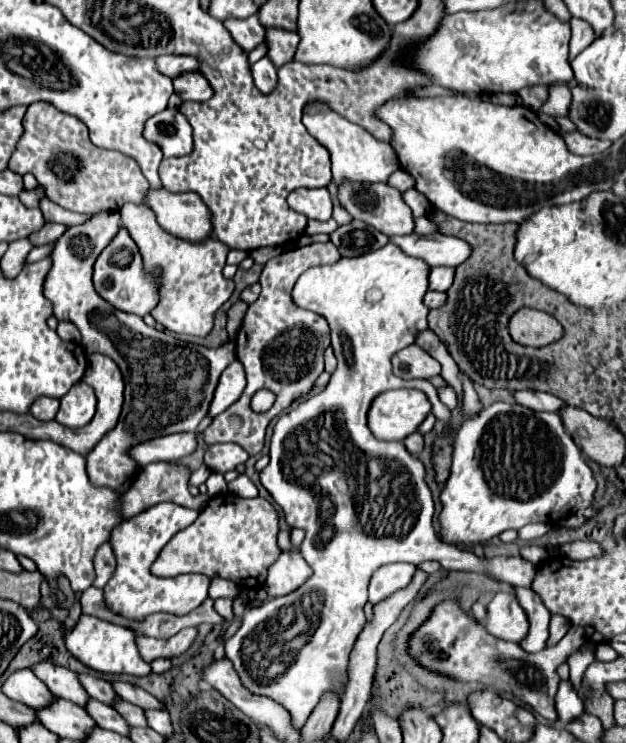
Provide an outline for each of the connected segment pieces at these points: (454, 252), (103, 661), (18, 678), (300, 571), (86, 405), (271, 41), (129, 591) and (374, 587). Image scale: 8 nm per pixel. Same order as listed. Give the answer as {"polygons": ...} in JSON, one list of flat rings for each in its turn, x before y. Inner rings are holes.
{"polygons":[[[406,234,406,236,392,236,392,244,396,244,404,254,424,260,428,266,452,266,456,268,470,256,470,246,464,240,444,234]],[[82,614,76,626,66,634,68,650,86,666,106,672,106,674,134,674,134,676,148,676,150,664,146,664,136,648,136,636,132,630,124,626,116,626,112,622,100,620,96,616]],[[30,668,12,672,2,684,2,692,8,698,22,702,30,708,44,708,54,698,52,692,46,688,46,684,42,684,42,680,38,680]],[[282,552,280,558,268,568,268,578,264,582,264,590,268,596,286,596,298,590,312,576,312,568,302,560,300,552]],[[78,382,62,398,56,420,68,428,80,428,92,420,94,412,96,412,94,390,86,382]],[[266,28,266,44,268,44,268,58,274,62,276,68,284,66,294,58,296,46,300,42,300,36,290,30,282,28]],[[156,504,146,512,124,520,118,528,114,528,114,536,110,540,118,566,114,576,104,588,106,606,116,614,126,618,142,620,154,612,168,612,168,614,188,614,196,606,200,606,208,598,210,580,202,574,182,574,178,578,158,578,150,572,150,566,158,558,158,552,164,548,168,540,190,526,198,518,198,512,188,508,178,508,178,504]],[[388,564,378,568,370,580,370,604,378,604,406,588,412,582,414,572,416,566,412,564]]]}

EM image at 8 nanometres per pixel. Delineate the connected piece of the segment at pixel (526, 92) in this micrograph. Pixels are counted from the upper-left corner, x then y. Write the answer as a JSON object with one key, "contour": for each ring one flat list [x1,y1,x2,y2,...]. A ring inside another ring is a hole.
{"contour":[[528,86,528,88,522,88,518,94,526,108,540,110,548,100,548,86]]}

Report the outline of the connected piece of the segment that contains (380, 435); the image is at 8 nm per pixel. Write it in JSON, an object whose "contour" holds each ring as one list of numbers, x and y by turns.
{"contour":[[420,390,382,392,368,410,368,428,378,440,404,440,430,414,430,402]]}

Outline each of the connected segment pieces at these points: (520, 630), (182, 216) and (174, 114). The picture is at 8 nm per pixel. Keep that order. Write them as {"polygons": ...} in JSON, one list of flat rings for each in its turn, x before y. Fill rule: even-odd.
{"polygons":[[[496,592,492,602,486,606,486,622,484,628,492,634,498,636,500,640,510,640,510,642,520,642,522,636,526,636,528,620,526,612,516,600,516,594,510,592]],[[166,188,148,190,144,202,152,208,156,214,156,222,170,234,178,238,186,238,192,242,200,242,204,238,210,238,210,212,206,212,206,206,194,192,182,192,174,194]],[[166,108,146,122,144,138,162,148,164,156,184,156,192,152,192,126,178,110]]]}

